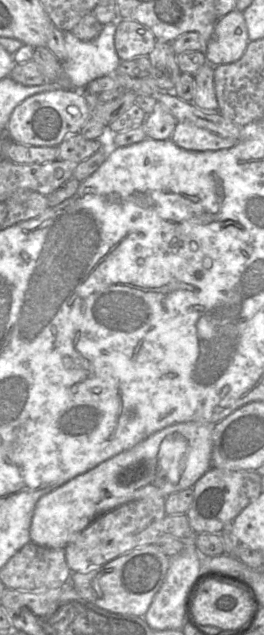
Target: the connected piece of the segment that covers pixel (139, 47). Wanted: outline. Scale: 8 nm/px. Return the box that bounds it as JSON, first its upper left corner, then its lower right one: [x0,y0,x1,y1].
[114,20,157,60]

